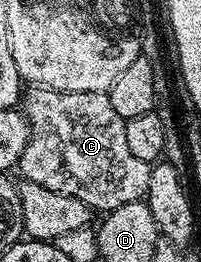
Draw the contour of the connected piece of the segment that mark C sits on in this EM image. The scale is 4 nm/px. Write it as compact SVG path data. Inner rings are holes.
M33 86L32 91L23 96L22 114L28 120L28 144L22 153L18 164L18 171L24 174L23 178L34 185L42 185L46 189L54 189L54 193L66 193L70 197L78 197L95 201L95 199L116 199L112 201L140 201L147 196L148 186L150 185L150 173L152 167L146 161L138 161L138 157L134 157L130 144L126 141L126 125L124 119L118 117L114 105L110 105L110 97L105 92L98 93L70 93L69 91L59 91L58 89L50 89L49 87Z

